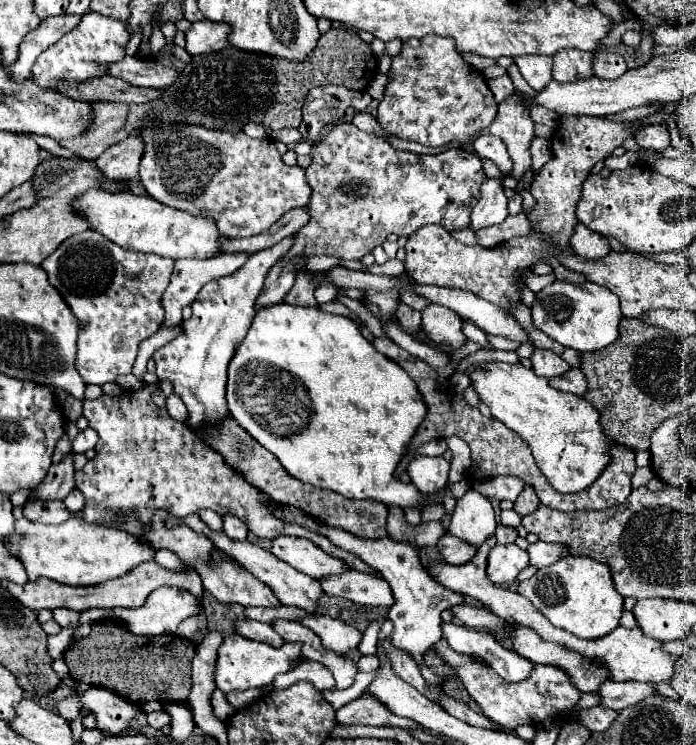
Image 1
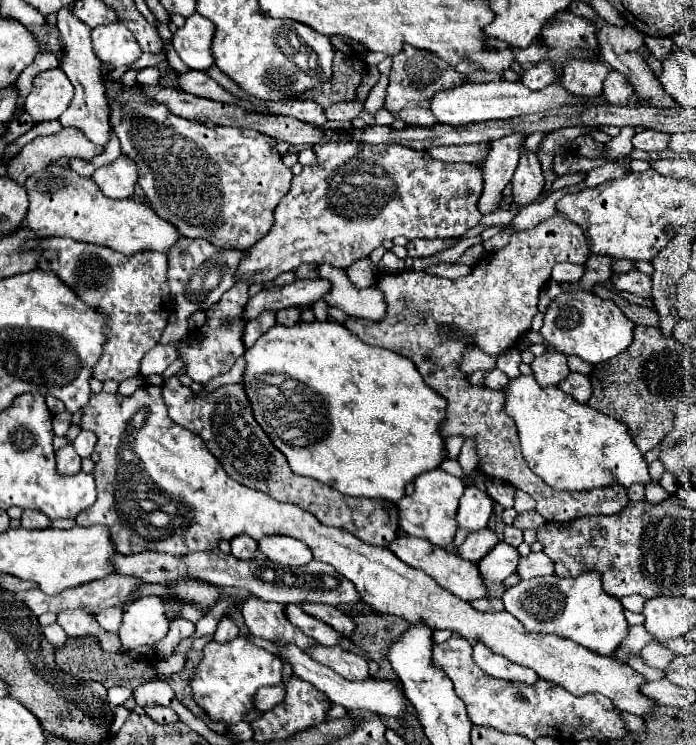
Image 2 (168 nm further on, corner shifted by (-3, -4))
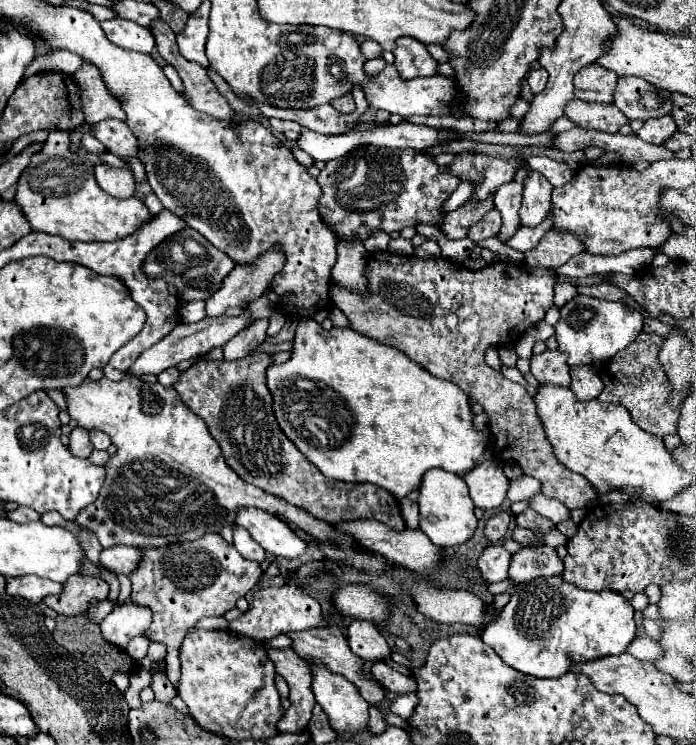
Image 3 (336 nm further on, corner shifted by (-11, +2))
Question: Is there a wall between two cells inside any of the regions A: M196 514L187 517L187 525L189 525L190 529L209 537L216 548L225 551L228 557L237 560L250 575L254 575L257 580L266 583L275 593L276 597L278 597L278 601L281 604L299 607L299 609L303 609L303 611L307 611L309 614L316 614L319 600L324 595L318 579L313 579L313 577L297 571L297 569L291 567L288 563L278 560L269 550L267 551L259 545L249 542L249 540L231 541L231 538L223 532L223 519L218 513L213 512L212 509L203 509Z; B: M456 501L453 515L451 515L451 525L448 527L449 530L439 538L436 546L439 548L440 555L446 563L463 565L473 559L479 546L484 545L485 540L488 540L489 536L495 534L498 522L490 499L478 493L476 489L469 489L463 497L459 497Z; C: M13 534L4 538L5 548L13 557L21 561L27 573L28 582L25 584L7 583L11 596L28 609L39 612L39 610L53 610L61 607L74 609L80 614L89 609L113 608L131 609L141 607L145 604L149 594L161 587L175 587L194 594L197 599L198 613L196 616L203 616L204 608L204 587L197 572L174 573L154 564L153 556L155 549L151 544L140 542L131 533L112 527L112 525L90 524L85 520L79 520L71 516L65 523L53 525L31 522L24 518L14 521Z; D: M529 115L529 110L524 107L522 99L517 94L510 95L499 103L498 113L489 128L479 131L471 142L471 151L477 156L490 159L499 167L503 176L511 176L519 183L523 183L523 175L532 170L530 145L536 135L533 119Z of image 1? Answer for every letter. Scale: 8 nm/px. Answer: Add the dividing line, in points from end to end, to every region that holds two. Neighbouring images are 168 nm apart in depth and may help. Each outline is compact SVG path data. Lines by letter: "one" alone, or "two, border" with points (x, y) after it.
A: two, border (197, 514), (211, 530), (222, 532)
B: two, border (448, 532), (462, 540), (468, 541), (477, 548)
C: two, border (151, 560), (144, 560), (123, 575), (99, 584), (77, 586), (43, 577), (29, 581)
D: two, border (476, 137), (483, 134), (492, 134), (504, 144), (512, 162), (510, 175)

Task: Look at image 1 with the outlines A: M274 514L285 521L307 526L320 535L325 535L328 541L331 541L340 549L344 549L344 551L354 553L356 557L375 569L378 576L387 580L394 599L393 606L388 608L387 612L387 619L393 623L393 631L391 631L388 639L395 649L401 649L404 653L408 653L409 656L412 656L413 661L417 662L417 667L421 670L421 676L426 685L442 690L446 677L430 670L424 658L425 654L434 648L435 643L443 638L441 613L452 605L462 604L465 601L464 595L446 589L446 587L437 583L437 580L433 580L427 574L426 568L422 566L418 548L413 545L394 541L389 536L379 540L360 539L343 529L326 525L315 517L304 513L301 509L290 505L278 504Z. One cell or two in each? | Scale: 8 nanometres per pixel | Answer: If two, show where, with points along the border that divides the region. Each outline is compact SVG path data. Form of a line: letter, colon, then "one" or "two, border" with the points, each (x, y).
A: one

